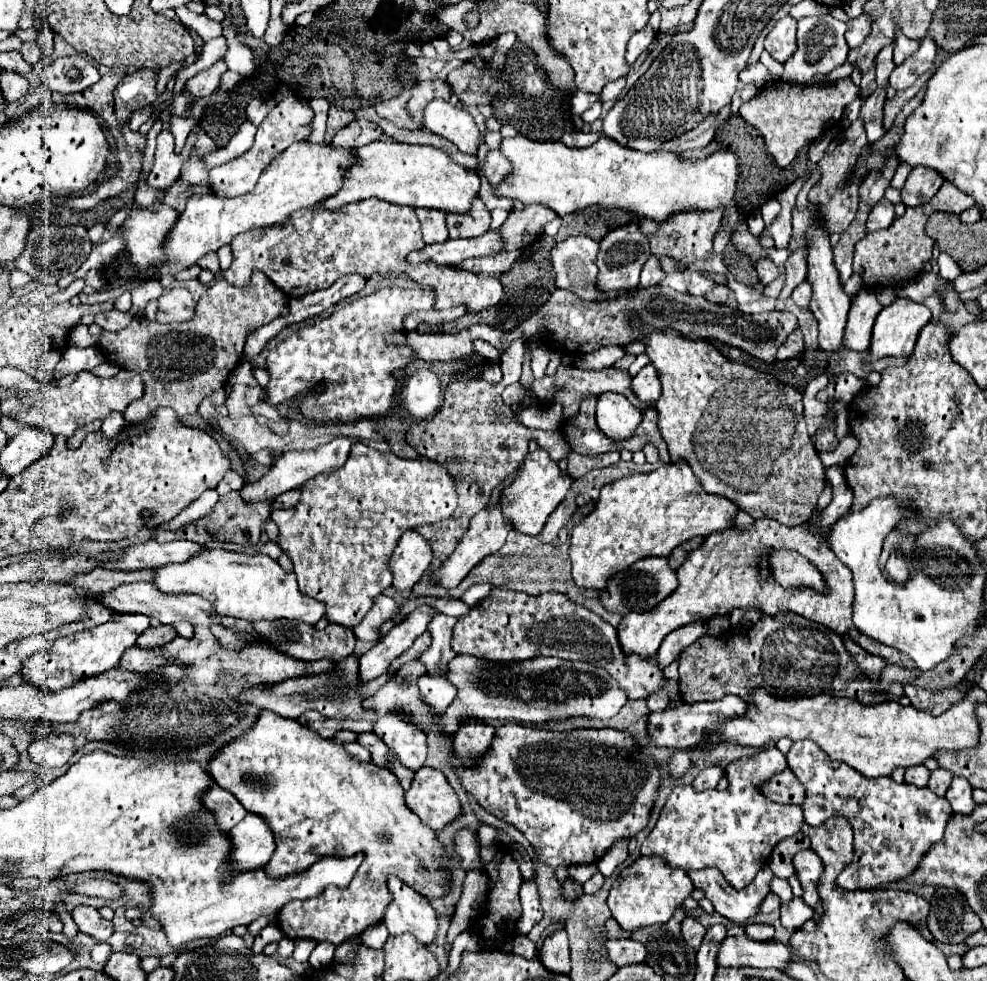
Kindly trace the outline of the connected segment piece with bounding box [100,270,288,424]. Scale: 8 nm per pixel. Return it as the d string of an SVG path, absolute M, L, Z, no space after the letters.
M260 270L252 272L252 286L250 288L236 288L228 284L224 278L214 280L212 286L200 296L194 316L182 324L160 324L150 322L144 316L132 318L130 326L126 326L120 332L104 332L100 340L100 350L104 356L112 362L116 362L120 368L130 368L132 372L138 372L144 380L144 394L142 398L130 402L130 406L124 412L124 418L128 424L144 422L150 414L154 414L156 408L168 406L178 412L178 416L196 414L200 402L222 388L228 382L230 372L240 364L242 360L242 346L244 340L258 330L262 324L270 324L270 320L276 320L282 316L282 312L288 308L288 296L282 294L282 290Z

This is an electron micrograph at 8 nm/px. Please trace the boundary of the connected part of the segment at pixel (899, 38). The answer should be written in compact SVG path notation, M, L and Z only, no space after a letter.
M897 26L895 27L895 30L894 64L900 66L908 56L912 56L912 54L918 50L920 42L918 42L918 40L910 40L910 38L906 38Z

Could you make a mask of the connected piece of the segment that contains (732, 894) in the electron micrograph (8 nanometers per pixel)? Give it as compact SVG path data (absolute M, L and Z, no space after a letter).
M764 866L756 874L752 884L744 888L744 892L736 892L734 888L730 888L724 876L718 874L717 868L690 870L688 875L696 888L704 890L706 898L714 904L714 910L736 924L746 924L760 912L760 906L770 892L768 885L774 877L771 869Z

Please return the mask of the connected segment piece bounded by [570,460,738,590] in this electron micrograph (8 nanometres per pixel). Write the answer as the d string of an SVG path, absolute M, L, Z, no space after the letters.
M684 460L660 466L652 472L624 476L602 488L594 512L572 530L570 560L574 582L584 588L600 590L612 574L640 558L670 556L678 544L694 536L706 538L712 532L730 528L728 520L734 518L736 512L736 504L728 498L704 494L698 478Z

